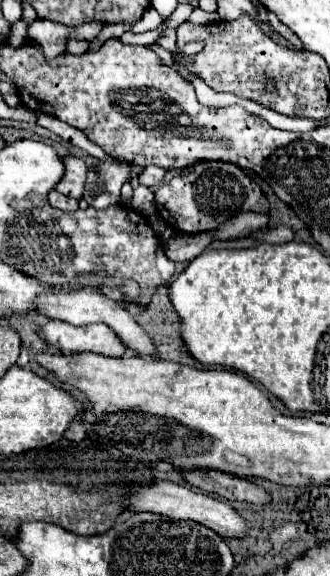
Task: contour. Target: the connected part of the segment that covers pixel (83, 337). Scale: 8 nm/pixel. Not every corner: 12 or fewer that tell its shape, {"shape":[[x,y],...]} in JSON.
{"shape":[[49,319],[39,337],[69,353],[121,357],[121,339],[103,323],[75,327]]}

